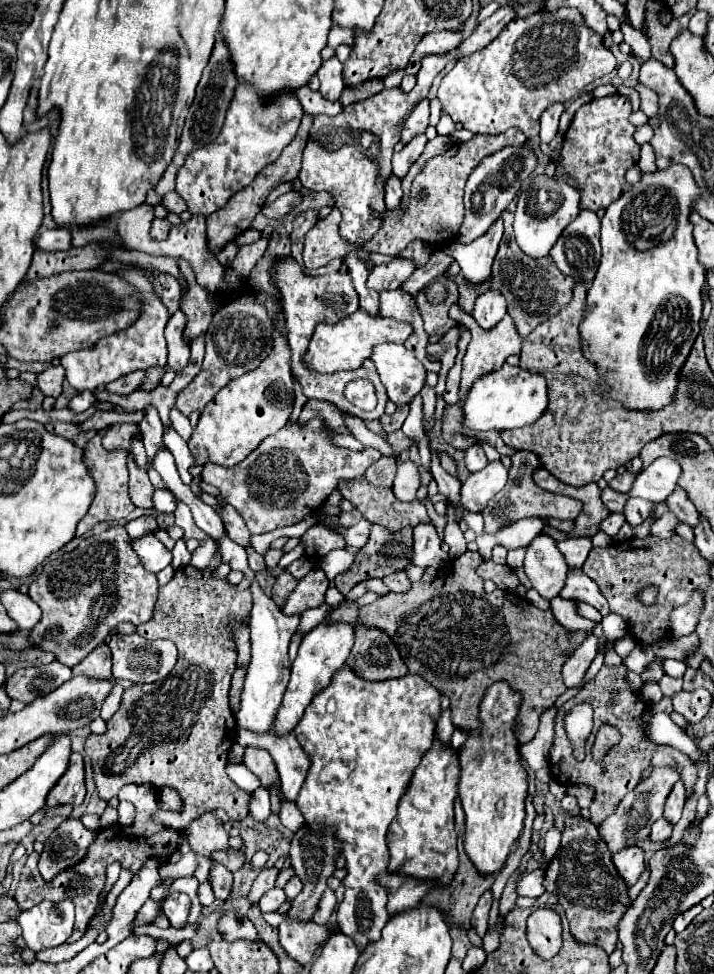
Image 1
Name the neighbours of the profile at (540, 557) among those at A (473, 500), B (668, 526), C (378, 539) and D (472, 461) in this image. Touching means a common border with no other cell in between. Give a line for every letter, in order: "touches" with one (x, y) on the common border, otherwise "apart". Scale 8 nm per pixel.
A: apart
B: apart
C: apart
D: apart

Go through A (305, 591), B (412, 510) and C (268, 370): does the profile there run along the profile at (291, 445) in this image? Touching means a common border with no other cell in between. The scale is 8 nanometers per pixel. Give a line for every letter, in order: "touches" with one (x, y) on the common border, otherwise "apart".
A: apart
B: touches (353, 478)
C: touches (248, 453)

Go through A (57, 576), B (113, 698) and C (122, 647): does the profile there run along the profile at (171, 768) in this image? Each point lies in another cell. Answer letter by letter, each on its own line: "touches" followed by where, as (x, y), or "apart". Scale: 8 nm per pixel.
A: touches (153, 608)
B: touches (119, 705)
C: touches (176, 659)

